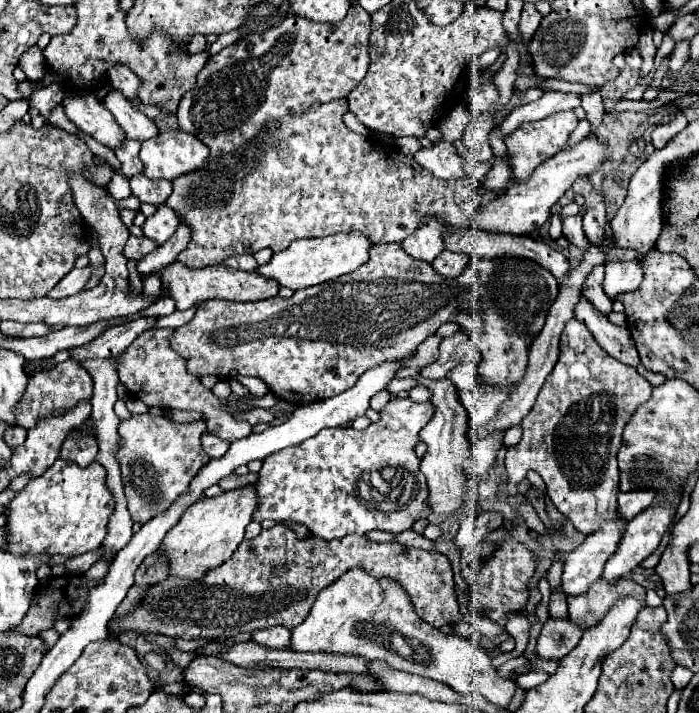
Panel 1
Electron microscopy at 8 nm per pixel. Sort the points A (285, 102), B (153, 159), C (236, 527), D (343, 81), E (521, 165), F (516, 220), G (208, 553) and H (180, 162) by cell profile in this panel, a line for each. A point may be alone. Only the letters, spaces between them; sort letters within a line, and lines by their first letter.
A D
B H
C G
E
F

